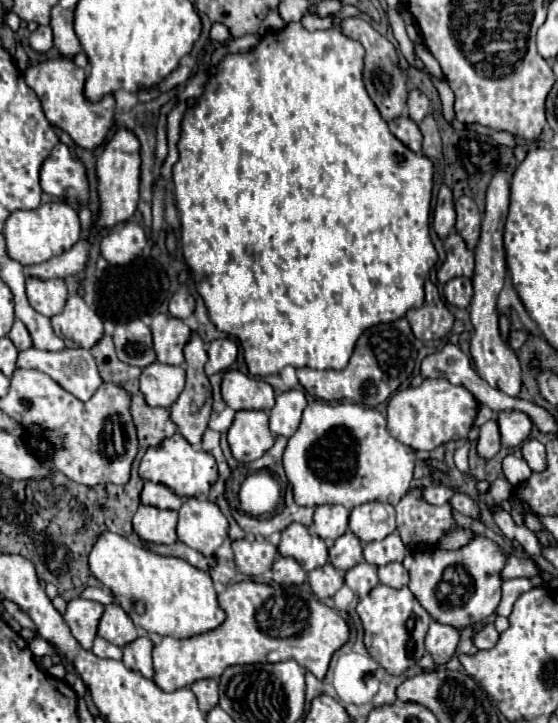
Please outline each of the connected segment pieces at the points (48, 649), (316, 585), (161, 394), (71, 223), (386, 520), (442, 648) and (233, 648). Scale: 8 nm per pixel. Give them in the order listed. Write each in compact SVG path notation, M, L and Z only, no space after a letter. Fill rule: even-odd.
M35 637L29 644L30 650L34 656L43 657L44 655L52 656L55 649L51 644L43 640L42 638Z
M326 563L324 567L310 571L308 581L310 581L314 595L318 599L326 599L326 597L332 597L344 585L344 573L340 573L330 563Z
M152 363L142 369L140 389L150 407L170 407L180 391L184 389L184 367L174 367L166 363Z
M62 201L46 203L46 205L40 205L38 209L32 209L32 211L16 211L6 219L6 227L4 227L8 255L14 261L22 263L24 267L48 261L56 255L62 255L74 243L78 243L80 233L82 231L80 231L78 213L74 211L72 205L62 203Z
M364 503L354 507L350 513L350 531L364 543L382 541L386 535L396 531L394 507L388 503ZM382 509L382 517L376 513Z
M432 623L426 635L426 653L434 659L436 665L446 665L458 645L460 633L450 625Z
M240 581L228 585L222 593L218 593L218 603L226 613L226 619L220 627L200 633L188 639L164 637L158 645L154 645L154 681L164 691L176 691L182 687L190 687L200 679L218 679L226 667L230 665L248 665L248 663L278 663L294 659L304 669L312 671L318 679L324 679L332 653L348 641L348 625L338 615L336 609L326 607L312 593L302 591L298 587L272 587L256 581Z

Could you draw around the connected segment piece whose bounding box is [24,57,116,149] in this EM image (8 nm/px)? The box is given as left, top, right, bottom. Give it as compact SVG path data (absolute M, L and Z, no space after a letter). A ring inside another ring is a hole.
M50 59L50 61L42 61L36 65L30 65L24 71L24 79L26 85L38 95L44 115L52 125L58 125L60 129L64 129L76 145L84 147L84 149L96 149L104 143L108 129L114 123L114 95L106 95L100 101L90 101L84 97L84 81L86 81L86 73L84 69L80 69L78 65L74 65L74 61L70 59Z

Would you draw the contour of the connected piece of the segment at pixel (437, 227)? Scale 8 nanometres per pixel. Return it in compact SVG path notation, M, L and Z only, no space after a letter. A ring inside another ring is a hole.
M442 185L442 189L438 191L438 199L434 207L434 221L432 221L432 227L440 239L446 239L446 235L454 229L454 221L456 221L456 213L454 213L452 191L446 185Z

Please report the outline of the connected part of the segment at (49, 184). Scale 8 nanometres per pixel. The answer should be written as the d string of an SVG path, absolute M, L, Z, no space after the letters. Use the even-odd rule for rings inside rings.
M58 143L42 163L40 185L44 193L66 199L68 203L90 203L90 187L84 163L74 159L64 143Z

